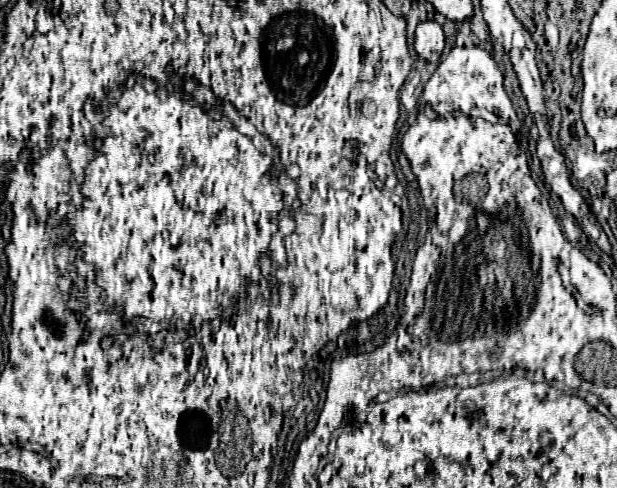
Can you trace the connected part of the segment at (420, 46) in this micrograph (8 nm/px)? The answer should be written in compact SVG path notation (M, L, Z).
M434 20L420 22L414 32L414 50L420 58L428 62L438 62L440 54L444 50L444 32L442 26Z

